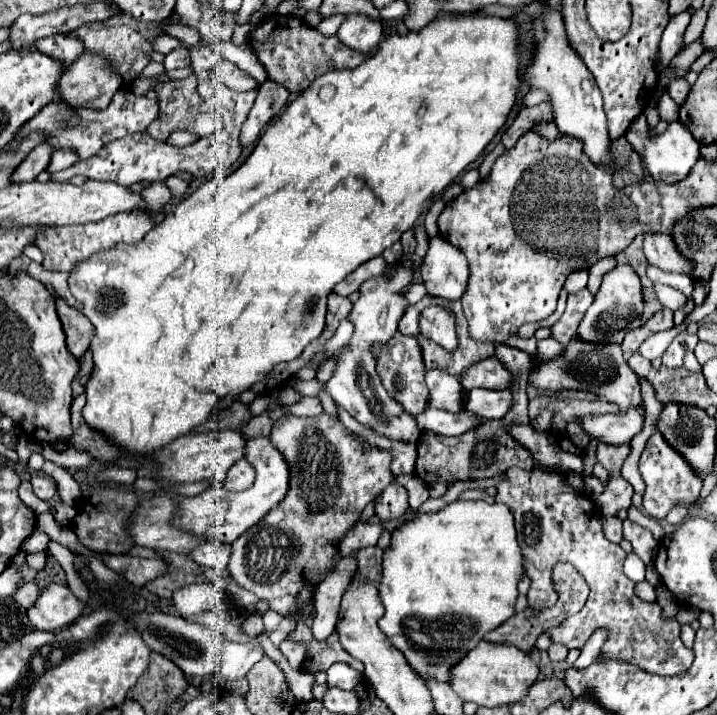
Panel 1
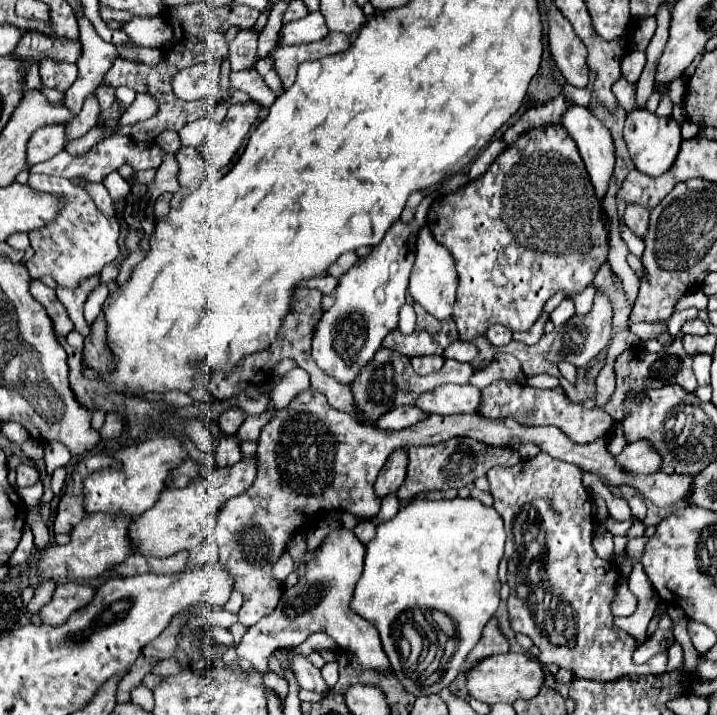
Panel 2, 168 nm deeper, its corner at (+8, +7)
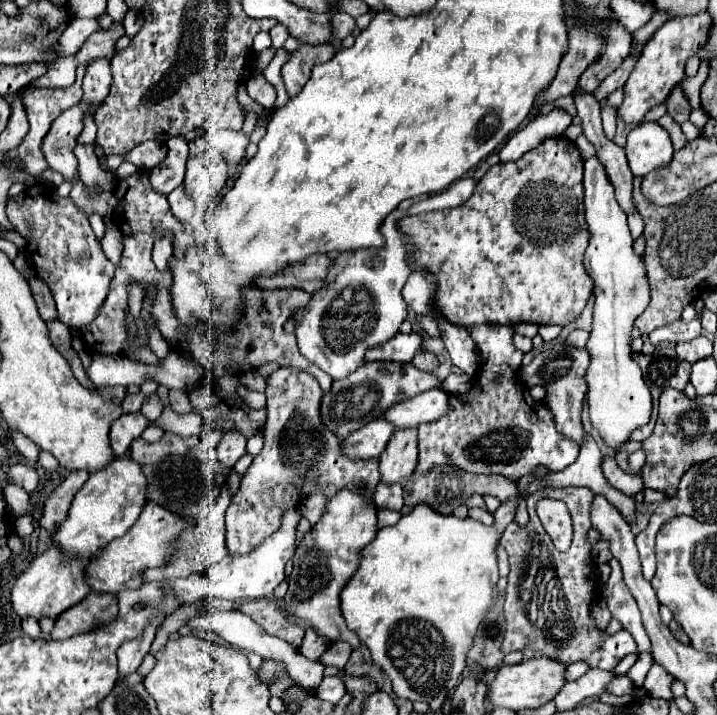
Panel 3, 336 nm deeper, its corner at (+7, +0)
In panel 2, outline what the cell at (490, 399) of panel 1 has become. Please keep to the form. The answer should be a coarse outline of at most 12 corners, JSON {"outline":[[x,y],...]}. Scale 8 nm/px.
{"outline":[[440,385],[414,403],[424,413],[474,413],[480,389]]}

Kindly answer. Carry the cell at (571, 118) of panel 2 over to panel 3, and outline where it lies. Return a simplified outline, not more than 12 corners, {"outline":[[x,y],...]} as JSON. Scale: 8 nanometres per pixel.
{"outline":[[597,156],[585,160],[595,282],[591,424],[617,450],[647,424],[631,352],[643,260]]}

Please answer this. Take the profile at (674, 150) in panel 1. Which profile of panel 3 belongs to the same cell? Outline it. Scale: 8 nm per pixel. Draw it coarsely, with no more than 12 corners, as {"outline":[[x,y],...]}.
{"outline":[[659,122],[627,136],[633,176],[667,168],[673,144]]}

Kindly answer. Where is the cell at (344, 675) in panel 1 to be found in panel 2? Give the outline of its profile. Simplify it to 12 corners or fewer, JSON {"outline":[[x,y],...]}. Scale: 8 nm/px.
{"outline":[[326,663],[322,677],[332,689],[338,681],[338,663]]}

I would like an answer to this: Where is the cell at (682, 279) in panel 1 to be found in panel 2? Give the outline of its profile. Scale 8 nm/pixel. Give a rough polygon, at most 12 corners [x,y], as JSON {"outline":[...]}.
{"outline":[[626,225],[620,229],[630,253],[642,257],[644,241]]}

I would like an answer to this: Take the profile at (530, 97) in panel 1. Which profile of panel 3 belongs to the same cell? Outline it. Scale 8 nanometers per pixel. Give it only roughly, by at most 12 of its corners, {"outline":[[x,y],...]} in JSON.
{"outline":[[629,54],[625,62],[607,76],[593,92],[597,101],[623,86],[633,72],[639,54]]}

